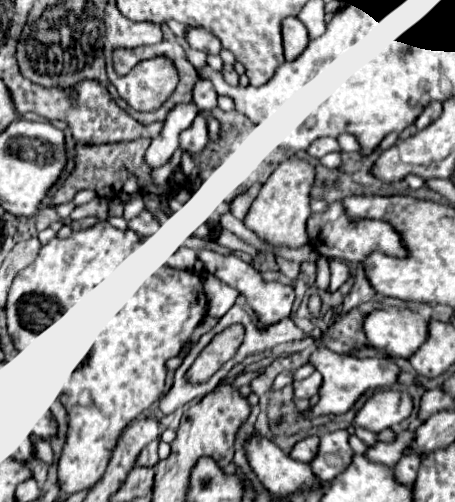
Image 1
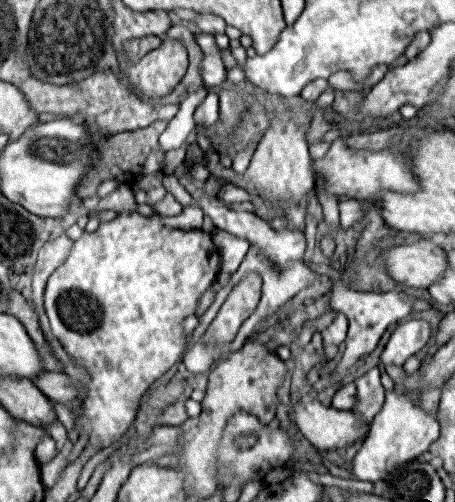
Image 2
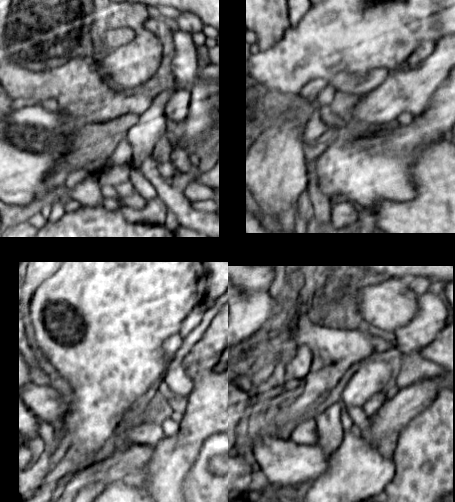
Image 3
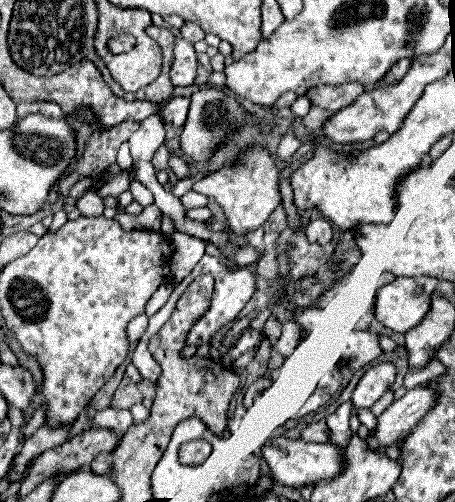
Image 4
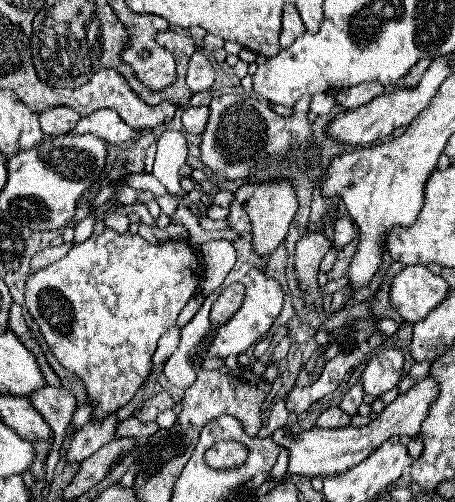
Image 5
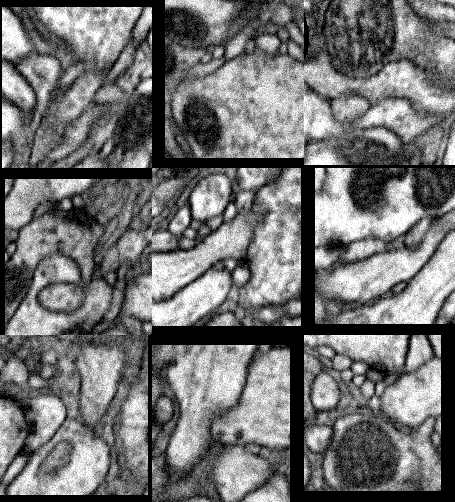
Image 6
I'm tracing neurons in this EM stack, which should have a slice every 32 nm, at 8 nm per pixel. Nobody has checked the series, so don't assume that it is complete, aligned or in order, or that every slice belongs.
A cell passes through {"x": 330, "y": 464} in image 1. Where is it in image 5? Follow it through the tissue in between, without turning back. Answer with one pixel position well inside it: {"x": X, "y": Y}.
{"x": 353, "y": 399}

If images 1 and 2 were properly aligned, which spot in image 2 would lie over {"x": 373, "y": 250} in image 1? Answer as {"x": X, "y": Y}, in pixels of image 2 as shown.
{"x": 378, "y": 185}

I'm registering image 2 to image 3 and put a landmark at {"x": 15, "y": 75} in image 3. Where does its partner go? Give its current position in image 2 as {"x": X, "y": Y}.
{"x": 42, "y": 89}

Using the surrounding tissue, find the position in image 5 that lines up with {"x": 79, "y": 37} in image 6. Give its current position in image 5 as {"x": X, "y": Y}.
{"x": 96, "y": 372}

